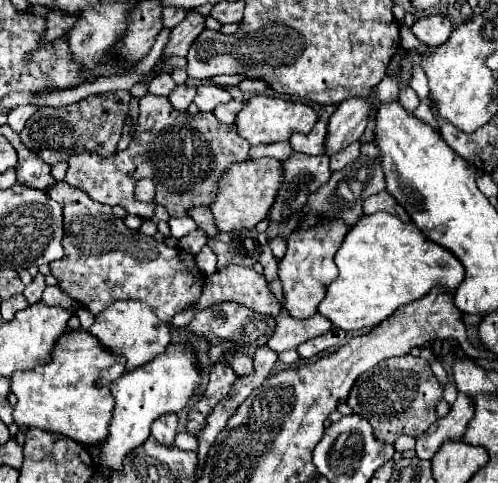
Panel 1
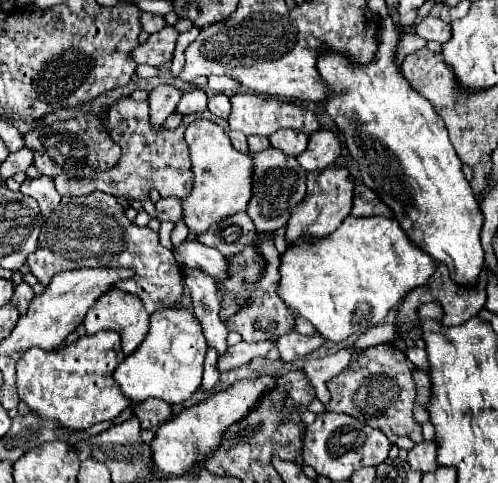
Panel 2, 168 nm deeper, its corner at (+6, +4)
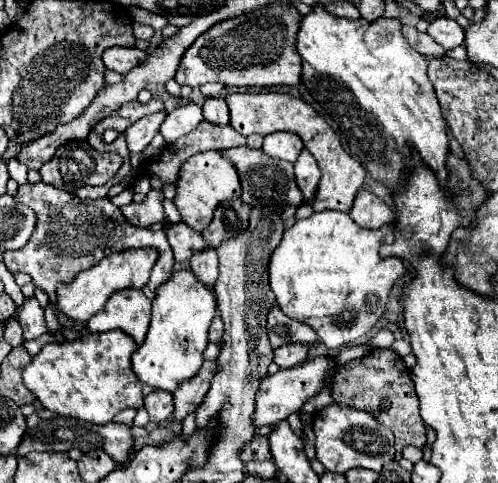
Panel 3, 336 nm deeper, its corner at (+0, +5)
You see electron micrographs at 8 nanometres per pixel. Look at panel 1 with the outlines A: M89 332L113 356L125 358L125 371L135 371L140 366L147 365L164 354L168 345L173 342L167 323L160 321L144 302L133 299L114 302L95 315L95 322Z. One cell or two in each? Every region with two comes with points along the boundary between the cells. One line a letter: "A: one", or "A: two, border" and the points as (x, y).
A: one

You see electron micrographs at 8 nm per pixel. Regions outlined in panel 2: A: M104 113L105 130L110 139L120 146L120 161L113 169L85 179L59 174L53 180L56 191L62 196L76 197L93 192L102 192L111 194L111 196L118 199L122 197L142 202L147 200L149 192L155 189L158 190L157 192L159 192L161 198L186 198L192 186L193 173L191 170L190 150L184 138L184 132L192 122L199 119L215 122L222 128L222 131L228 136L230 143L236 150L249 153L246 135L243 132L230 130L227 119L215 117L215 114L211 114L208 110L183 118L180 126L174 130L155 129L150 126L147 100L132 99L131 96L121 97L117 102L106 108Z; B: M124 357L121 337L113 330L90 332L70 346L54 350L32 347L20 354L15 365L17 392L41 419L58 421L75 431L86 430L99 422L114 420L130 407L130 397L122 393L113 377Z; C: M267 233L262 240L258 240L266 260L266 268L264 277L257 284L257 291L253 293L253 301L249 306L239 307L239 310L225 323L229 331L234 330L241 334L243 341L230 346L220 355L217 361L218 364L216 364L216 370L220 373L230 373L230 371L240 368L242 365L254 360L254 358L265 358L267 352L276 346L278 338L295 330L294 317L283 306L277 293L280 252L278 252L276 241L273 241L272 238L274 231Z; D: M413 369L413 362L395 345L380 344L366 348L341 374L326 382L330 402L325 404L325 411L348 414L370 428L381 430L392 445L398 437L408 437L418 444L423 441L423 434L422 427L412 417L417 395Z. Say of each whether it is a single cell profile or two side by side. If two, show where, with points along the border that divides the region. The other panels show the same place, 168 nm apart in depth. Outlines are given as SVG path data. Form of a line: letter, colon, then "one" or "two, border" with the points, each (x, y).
A: one
B: one
C: two, border (243, 341), (259, 341), (275, 341)
D: one

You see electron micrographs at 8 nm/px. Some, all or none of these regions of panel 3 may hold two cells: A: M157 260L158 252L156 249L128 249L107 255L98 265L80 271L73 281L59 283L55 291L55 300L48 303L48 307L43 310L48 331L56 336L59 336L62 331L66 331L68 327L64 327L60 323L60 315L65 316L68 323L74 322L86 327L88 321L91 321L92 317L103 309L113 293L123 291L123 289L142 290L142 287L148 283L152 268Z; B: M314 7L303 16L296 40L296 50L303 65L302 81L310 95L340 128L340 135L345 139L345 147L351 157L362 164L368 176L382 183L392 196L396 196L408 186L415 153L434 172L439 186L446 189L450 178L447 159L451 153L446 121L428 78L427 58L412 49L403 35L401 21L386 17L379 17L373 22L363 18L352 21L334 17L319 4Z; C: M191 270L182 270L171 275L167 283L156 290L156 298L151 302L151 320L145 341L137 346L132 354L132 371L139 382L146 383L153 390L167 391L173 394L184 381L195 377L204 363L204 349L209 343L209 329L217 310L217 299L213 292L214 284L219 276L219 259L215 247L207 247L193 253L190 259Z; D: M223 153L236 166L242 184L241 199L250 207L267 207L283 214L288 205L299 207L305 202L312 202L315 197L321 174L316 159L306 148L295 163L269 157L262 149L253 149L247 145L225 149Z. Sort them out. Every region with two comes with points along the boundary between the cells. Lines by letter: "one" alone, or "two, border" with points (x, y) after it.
A: one
B: one
C: two, border (190, 271), (201, 282), (212, 290)
D: two, border (294, 163), (295, 180), (304, 202)

